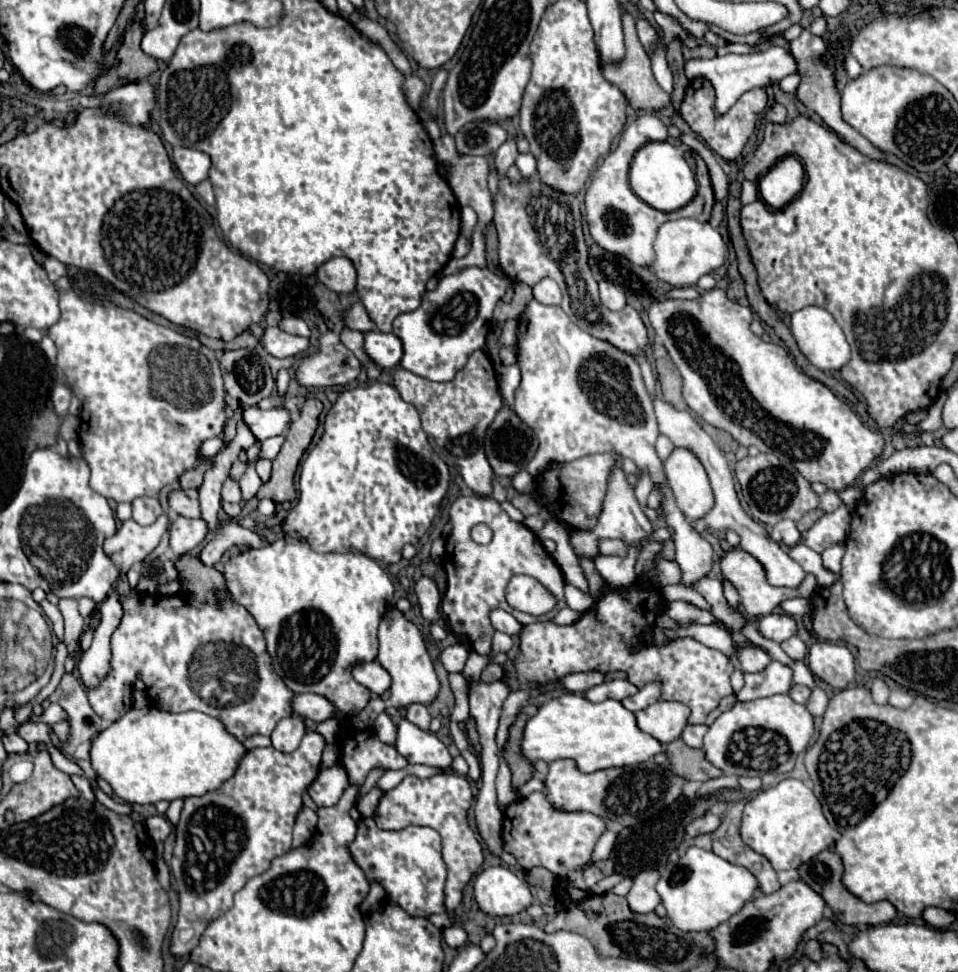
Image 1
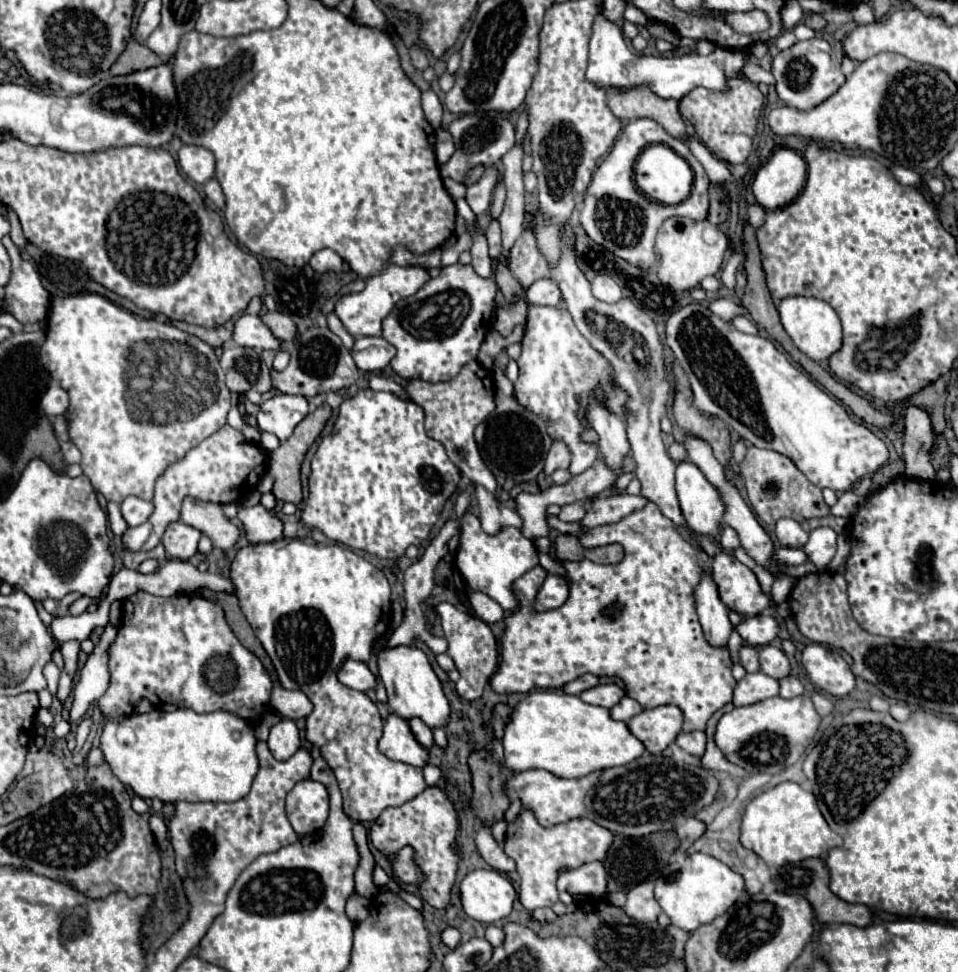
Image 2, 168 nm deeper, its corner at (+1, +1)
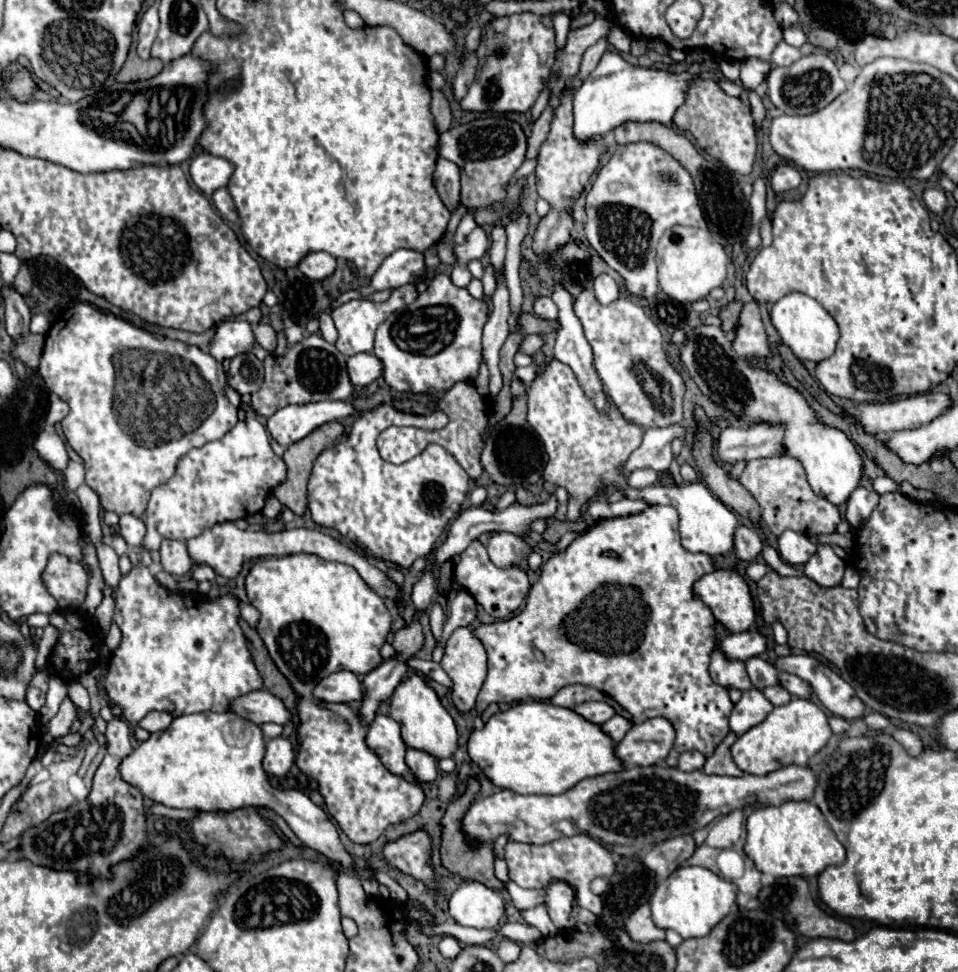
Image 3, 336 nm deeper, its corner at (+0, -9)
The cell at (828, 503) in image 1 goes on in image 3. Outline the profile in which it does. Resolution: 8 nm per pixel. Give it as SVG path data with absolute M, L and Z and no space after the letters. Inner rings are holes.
M858 487L852 497L848 499L848 505L846 505L846 521L854 527L854 529L860 529L864 525L864 521L872 515L872 511L876 509L878 505L878 493L876 491L870 491L866 487Z

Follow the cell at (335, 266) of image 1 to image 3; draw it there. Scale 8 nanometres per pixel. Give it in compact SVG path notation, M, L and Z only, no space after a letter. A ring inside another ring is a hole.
M312 251L302 257L302 261L298 263L298 269L312 281L326 279L334 273L336 259L324 251Z

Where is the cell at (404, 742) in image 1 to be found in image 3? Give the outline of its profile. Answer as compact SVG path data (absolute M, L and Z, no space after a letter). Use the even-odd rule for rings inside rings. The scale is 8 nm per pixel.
M376 715L366 733L366 745L378 755L382 765L394 773L404 775L408 771L404 763L404 741L400 739L400 725L388 715Z

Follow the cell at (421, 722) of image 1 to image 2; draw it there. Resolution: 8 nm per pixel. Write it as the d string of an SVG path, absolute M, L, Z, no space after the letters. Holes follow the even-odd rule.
M419 717L409 719L409 725L411 725L411 731L415 733L415 739L421 745L425 745L425 747L431 747L433 745L433 733L431 733L431 729L423 721L419 721Z

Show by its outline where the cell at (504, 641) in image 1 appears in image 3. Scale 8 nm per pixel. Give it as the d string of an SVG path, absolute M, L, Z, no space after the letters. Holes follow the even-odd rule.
M468 627L452 633L440 665L452 679L452 703L458 711L470 711L486 679L486 651Z

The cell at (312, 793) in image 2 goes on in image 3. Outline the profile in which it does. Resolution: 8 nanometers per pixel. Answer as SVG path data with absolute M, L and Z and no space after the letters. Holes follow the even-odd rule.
M210 711L208 713L194 713L194 715L176 717L164 733L150 735L148 741L140 743L140 747L136 747L132 751L132 755L128 755L128 759L124 759L124 763L120 765L120 773L122 773L124 781L138 787L144 797L148 797L156 803L162 803L166 807L200 809L200 811L218 811L218 809L234 811L240 807L268 807L274 813L278 813L290 825L290 829L296 833L296 837L306 847L314 849L316 853L320 853L330 863L336 863L342 869L356 873L354 857L342 845L338 831L336 831L334 823L328 819L328 815L318 805L314 805L304 791L274 789L272 787L272 783L268 781L268 775L262 769L264 749L266 749L264 735L256 723L252 723L244 717L238 717L232 711L226 711L226 713L214 713L214 711L212 713Z

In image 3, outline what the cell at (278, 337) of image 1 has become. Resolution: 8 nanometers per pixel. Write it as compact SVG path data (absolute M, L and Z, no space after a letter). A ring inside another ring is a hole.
M222 321L216 325L216 333L214 339L210 341L208 353L216 361L224 361L244 351L250 351L252 345L254 345L254 335L248 321Z

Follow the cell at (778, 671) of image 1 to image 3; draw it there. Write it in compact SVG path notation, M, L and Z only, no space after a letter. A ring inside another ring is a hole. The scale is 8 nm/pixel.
M748 689L742 693L742 699L734 705L732 715L730 715L730 729L736 735L746 733L754 725L762 723L768 713L772 711L772 703L764 699L760 689Z

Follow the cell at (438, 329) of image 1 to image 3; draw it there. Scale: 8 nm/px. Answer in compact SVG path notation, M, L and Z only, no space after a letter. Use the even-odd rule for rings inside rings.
M434 275L434 277L430 279L430 283L428 283L428 289L426 289L424 293L420 293L420 295L416 297L416 301L412 301L408 307L402 307L400 311L394 311L392 315L388 315L388 319L386 319L386 321L378 327L378 331L376 331L374 355L382 361L382 377L384 377L386 385L388 385L388 387L392 387L392 389L396 389L396 391L400 391L400 393L428 391L428 387L432 387L434 391L440 391L440 395L442 395L442 393L446 393L446 391L448 391L454 383L458 383L458 381L472 383L472 381L476 379L478 369L480 369L480 363L482 363L482 343L480 343L480 339L482 339L482 327L484 327L484 323L486 323L486 321L488 321L488 305L486 305L486 301L472 299L472 297L468 295L468 291L466 291L466 289L456 287L456 285L450 281L450 277L448 277L448 275Z

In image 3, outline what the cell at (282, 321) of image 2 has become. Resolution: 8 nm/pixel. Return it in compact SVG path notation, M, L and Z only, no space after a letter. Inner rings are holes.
M264 323L254 325L254 339L270 353L276 349L276 331L270 325L264 325Z

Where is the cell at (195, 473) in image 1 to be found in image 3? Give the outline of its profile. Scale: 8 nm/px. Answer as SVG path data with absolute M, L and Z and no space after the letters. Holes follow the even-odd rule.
M246 417L222 439L208 441L206 445L188 451L188 455L180 459L176 475L152 491L150 509L144 513L148 529L144 547L158 551L164 539L186 541L190 537L198 537L204 529L210 529L216 523L246 519L262 511L272 489L284 483L284 479L286 463L282 457L274 455L266 427L258 419Z

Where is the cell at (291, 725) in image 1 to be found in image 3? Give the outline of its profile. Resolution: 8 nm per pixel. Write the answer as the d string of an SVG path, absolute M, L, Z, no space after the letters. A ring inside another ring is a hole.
M276 737L266 743L266 755L262 767L272 777L284 777L294 763L294 751L286 737Z

